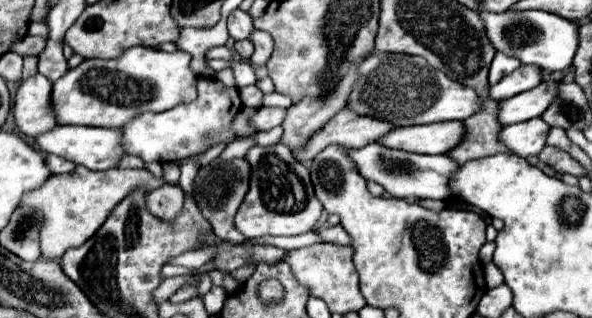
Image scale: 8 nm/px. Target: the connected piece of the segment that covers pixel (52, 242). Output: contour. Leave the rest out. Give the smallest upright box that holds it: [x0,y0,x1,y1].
[21,166,165,260]

